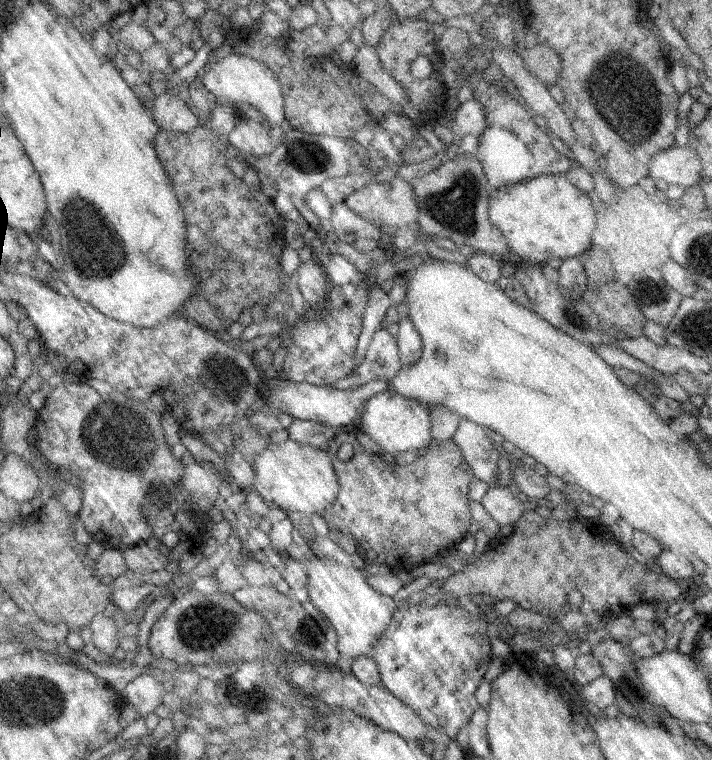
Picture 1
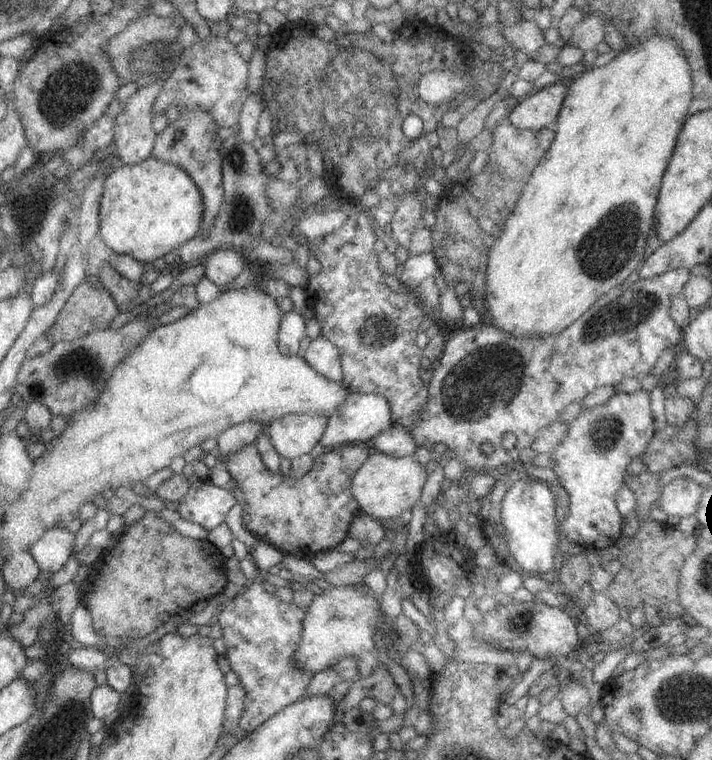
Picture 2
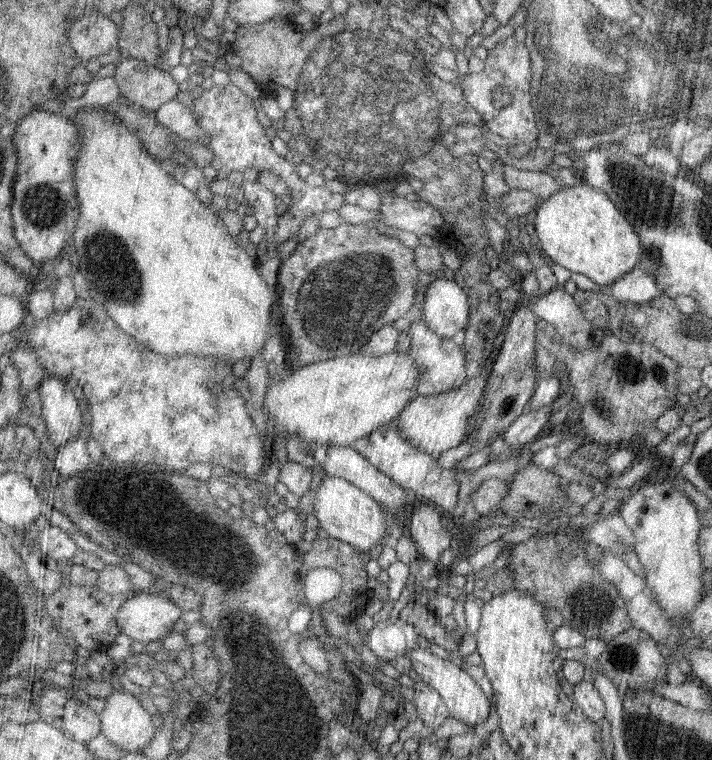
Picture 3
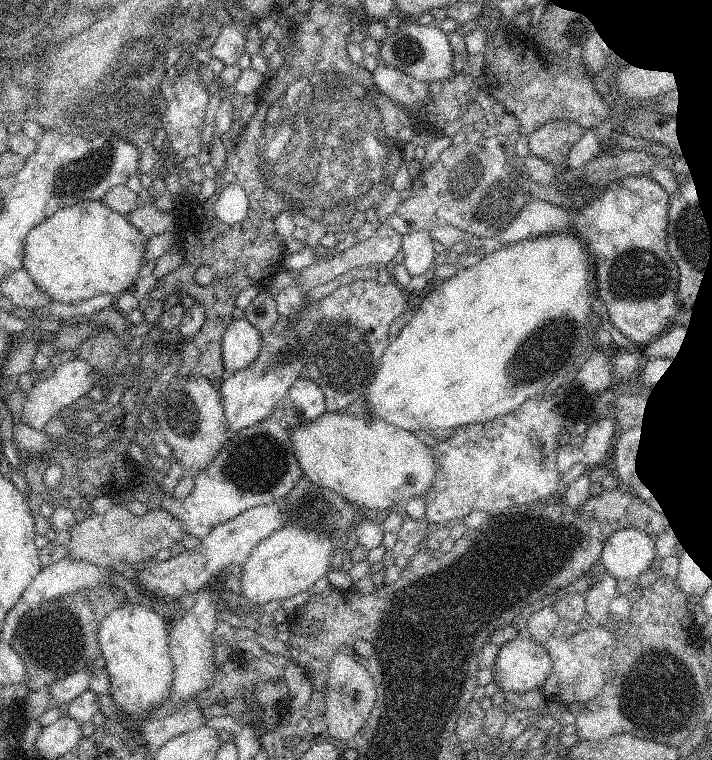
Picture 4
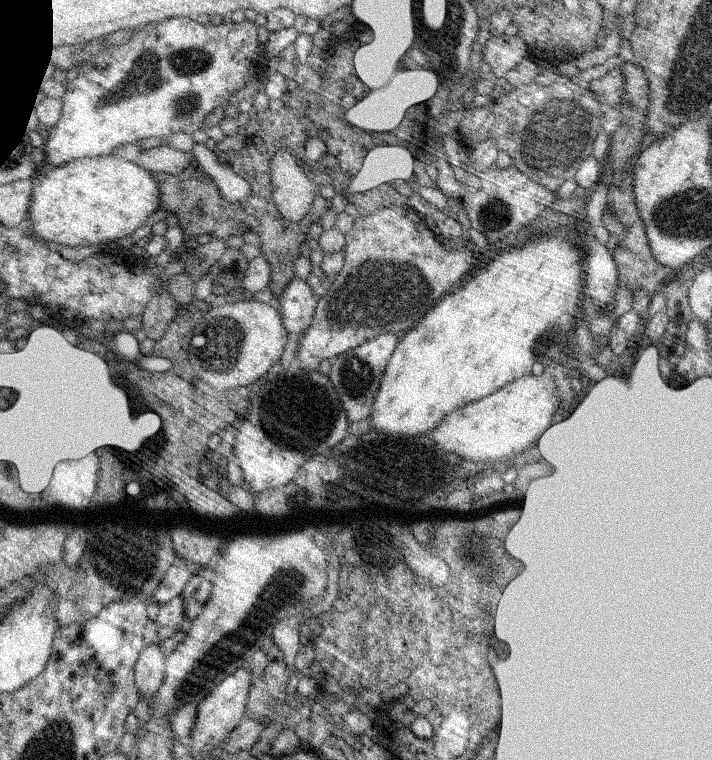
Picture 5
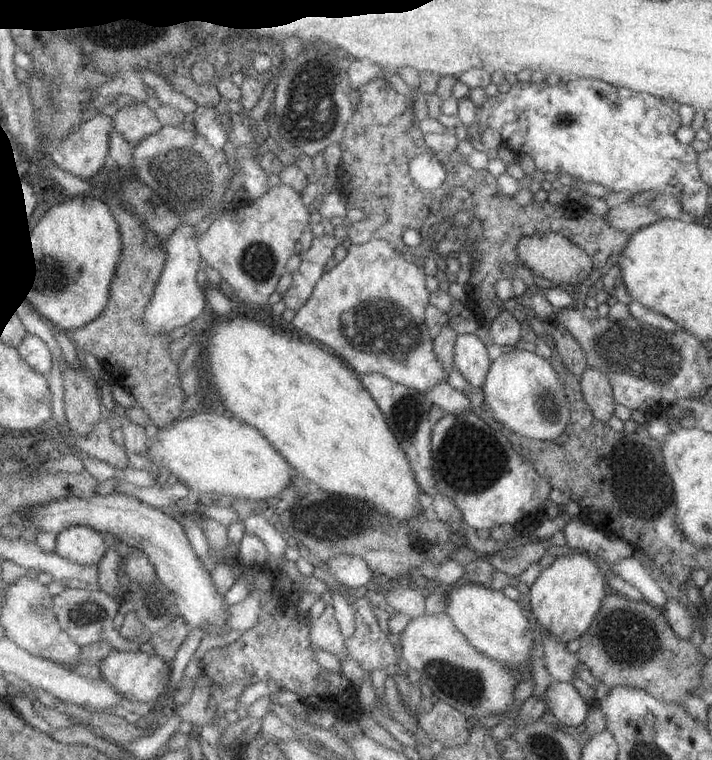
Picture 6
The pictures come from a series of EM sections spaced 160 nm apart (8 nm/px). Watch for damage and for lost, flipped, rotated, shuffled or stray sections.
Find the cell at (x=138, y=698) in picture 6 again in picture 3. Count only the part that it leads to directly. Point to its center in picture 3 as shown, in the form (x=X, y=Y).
(x=149, y=618)

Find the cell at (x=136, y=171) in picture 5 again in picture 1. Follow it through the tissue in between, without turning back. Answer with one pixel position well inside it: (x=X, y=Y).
(x=544, y=219)

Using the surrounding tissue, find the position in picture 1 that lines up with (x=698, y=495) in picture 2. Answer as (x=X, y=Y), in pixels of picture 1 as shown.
(x=8, y=484)

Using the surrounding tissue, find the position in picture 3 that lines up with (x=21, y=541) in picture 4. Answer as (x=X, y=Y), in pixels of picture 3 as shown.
(x=644, y=507)

